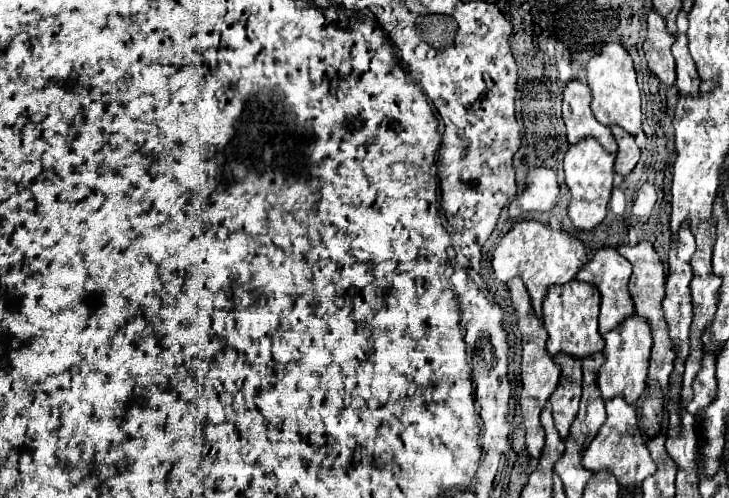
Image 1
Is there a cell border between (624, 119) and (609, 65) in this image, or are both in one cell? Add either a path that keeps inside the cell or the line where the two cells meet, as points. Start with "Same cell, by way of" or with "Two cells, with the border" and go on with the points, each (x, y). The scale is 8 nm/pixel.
Same cell, by way of (621, 108)

